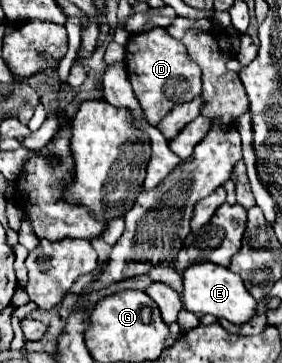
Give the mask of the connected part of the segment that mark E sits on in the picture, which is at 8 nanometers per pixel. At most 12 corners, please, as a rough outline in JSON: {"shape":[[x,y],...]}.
{"shape":[[211,262],[183,274],[189,312],[245,324],[257,314],[241,276]]}

